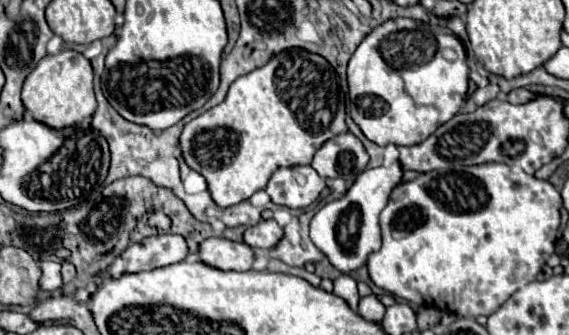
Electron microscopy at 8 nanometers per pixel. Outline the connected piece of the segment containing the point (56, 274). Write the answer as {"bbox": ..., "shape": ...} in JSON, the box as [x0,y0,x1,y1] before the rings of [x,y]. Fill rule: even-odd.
{"bbox":[39,262,63,292],"shape":[[[39,262],[39,268],[41,268],[41,280],[39,280],[41,290],[55,292],[63,284],[61,266],[57,262]]]}

